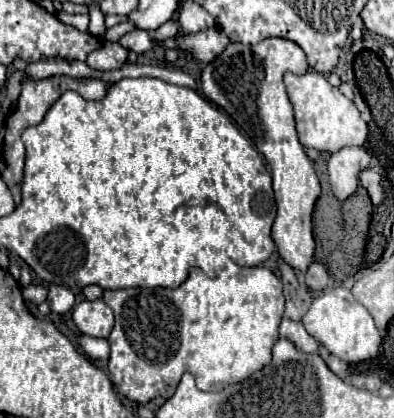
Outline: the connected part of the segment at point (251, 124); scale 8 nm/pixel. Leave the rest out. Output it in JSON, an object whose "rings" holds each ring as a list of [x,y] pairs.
{"rings":[[[265,38],[253,46],[229,44],[221,56],[205,66],[201,74],[203,94],[223,108],[245,134],[249,134],[251,142],[271,166],[277,202],[277,218],[271,232],[273,242],[281,258],[299,272],[305,272],[313,262],[315,240],[311,232],[311,214],[321,194],[321,184],[311,160],[297,140],[293,108],[285,94],[283,74],[303,74],[307,68],[309,62],[301,46],[285,38]]]}

